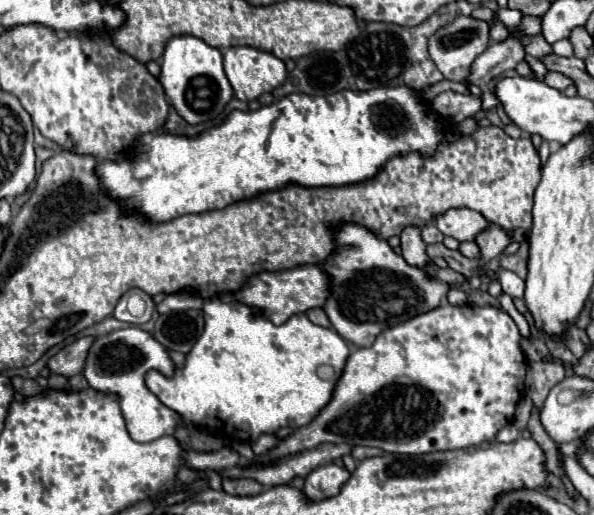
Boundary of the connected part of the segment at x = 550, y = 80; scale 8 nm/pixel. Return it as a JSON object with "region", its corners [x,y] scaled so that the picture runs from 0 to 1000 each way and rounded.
{"region":[[[919,140],[916,159],[923,167],[929,167],[929,171],[939,171],[939,175],[949,175],[949,171],[956,171],[963,163],[963,155],[956,155],[953,148],[933,148],[933,140]]]}

